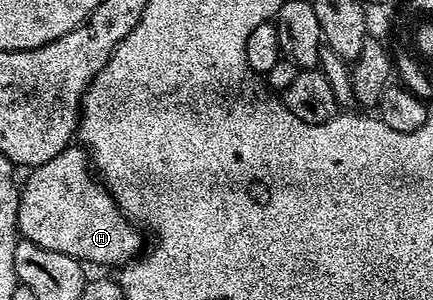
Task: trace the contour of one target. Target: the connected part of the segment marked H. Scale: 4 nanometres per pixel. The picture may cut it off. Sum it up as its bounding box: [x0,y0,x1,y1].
[18,146,143,268]

